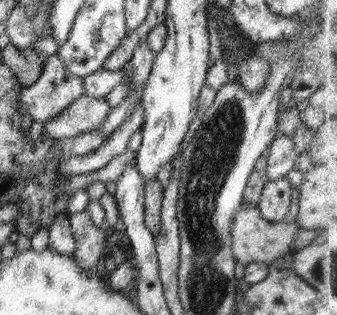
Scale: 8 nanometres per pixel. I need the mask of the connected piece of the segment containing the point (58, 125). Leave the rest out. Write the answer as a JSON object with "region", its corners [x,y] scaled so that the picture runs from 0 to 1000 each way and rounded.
{"region":[[[240,305],[157,384],[128,394],[131,422],[157,444],[214,444],[234,425],[297,410],[326,349],[309,311]]]}

